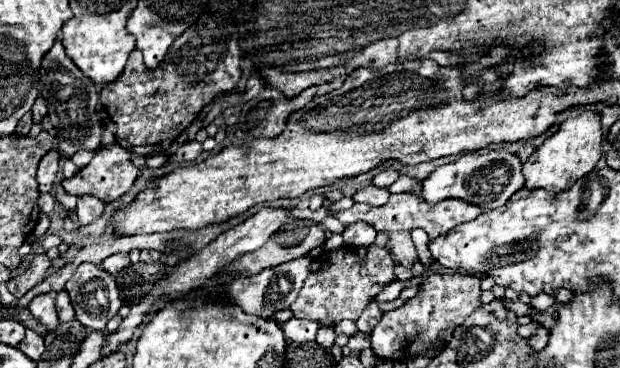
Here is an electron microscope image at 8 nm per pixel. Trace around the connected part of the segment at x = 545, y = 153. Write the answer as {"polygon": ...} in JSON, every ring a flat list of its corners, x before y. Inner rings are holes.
{"polygon":[[580,113,570,117,560,125,560,131,548,137,524,163,522,173,526,177,526,189,546,189,550,193,560,193,572,187,580,177,586,177,598,163,602,155,602,129,600,115,596,113]]}

